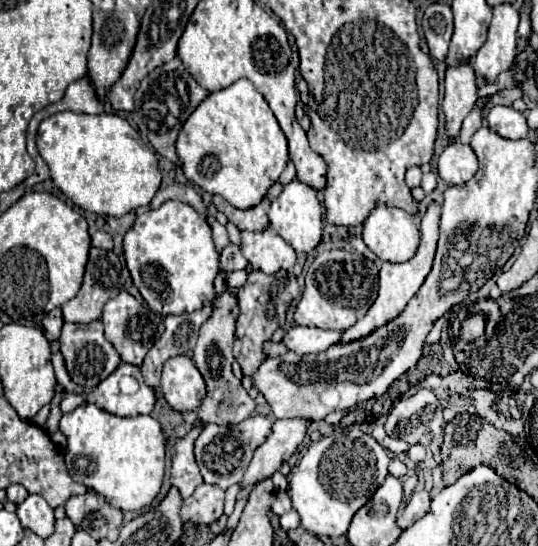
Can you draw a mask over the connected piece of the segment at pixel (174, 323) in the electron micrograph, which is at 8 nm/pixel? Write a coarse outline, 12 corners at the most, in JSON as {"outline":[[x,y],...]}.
{"outline":[[213,304],[193,314],[165,316],[165,332],[141,366],[161,400],[163,364],[193,350]]}

